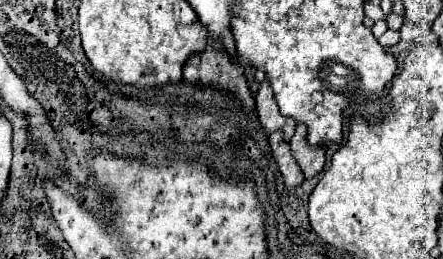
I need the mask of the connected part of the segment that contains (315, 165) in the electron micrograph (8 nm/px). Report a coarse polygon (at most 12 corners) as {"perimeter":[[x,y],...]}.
{"perimeter":[[299,123],[289,141],[293,157],[309,179],[325,165],[325,145],[307,143]]}

